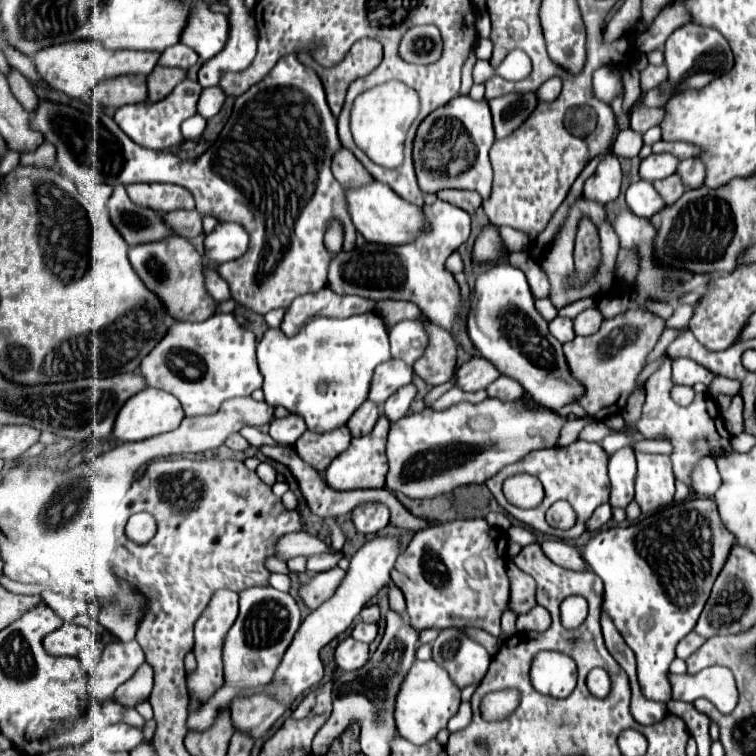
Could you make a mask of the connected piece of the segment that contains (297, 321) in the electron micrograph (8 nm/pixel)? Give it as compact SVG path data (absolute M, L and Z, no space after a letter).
M329 288L319 290L317 294L305 294L293 300L287 308L281 330L287 336L297 334L305 322L313 316L331 316L331 318L349 318L363 312L373 312L375 300L363 300L361 296L339 296Z

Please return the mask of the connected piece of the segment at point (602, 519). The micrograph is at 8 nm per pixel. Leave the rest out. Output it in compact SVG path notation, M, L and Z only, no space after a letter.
M601 504L601 506L593 512L593 516L587 520L587 530L595 532L595 530L599 530L603 524L607 524L609 520L611 520L611 506L609 506L609 504Z

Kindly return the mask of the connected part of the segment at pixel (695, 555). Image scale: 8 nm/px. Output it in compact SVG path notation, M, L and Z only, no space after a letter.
M693 498L683 504L661 508L631 526L615 526L595 532L583 546L583 560L605 584L603 608L611 616L615 628L637 656L637 674L641 692L655 702L671 700L669 664L675 660L675 646L697 624L697 618L709 598L711 586L729 556L735 536L727 532L719 514L711 510L711 498Z

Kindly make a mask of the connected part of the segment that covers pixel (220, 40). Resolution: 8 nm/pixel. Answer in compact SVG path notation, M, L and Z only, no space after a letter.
M197 4L193 14L187 22L187 28L183 30L181 42L193 48L199 54L199 58L207 62L225 48L229 20L225 14L211 12L207 4Z

